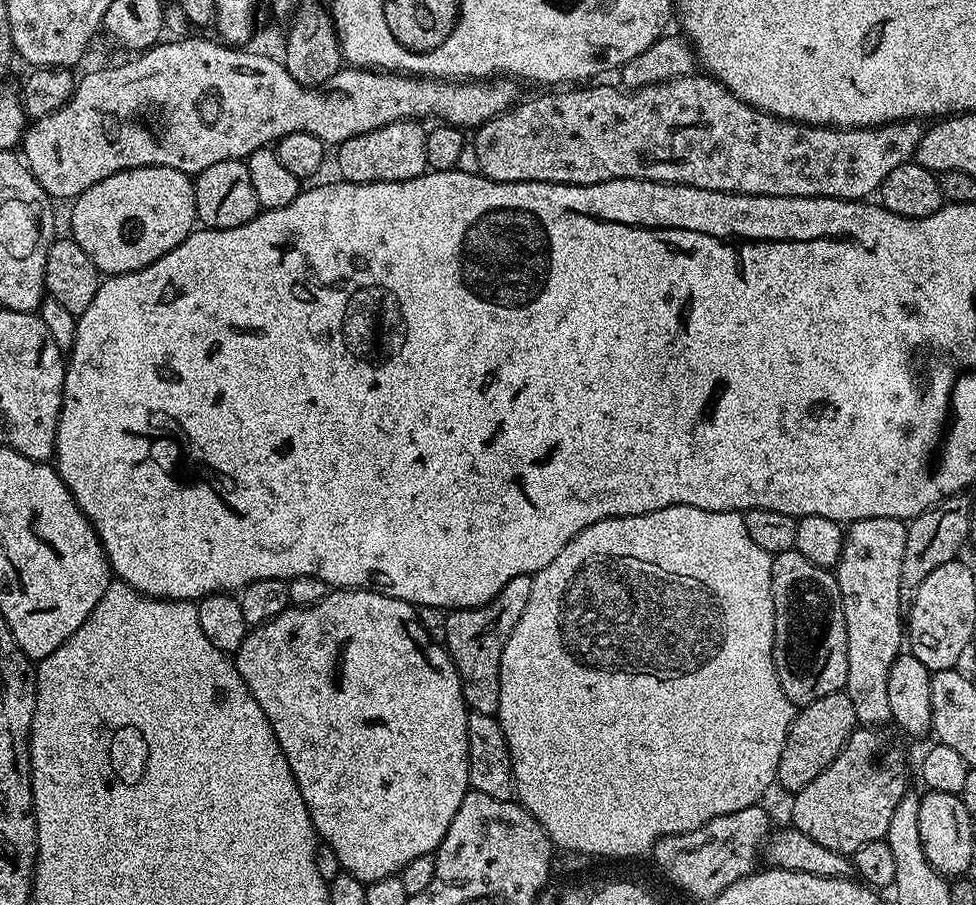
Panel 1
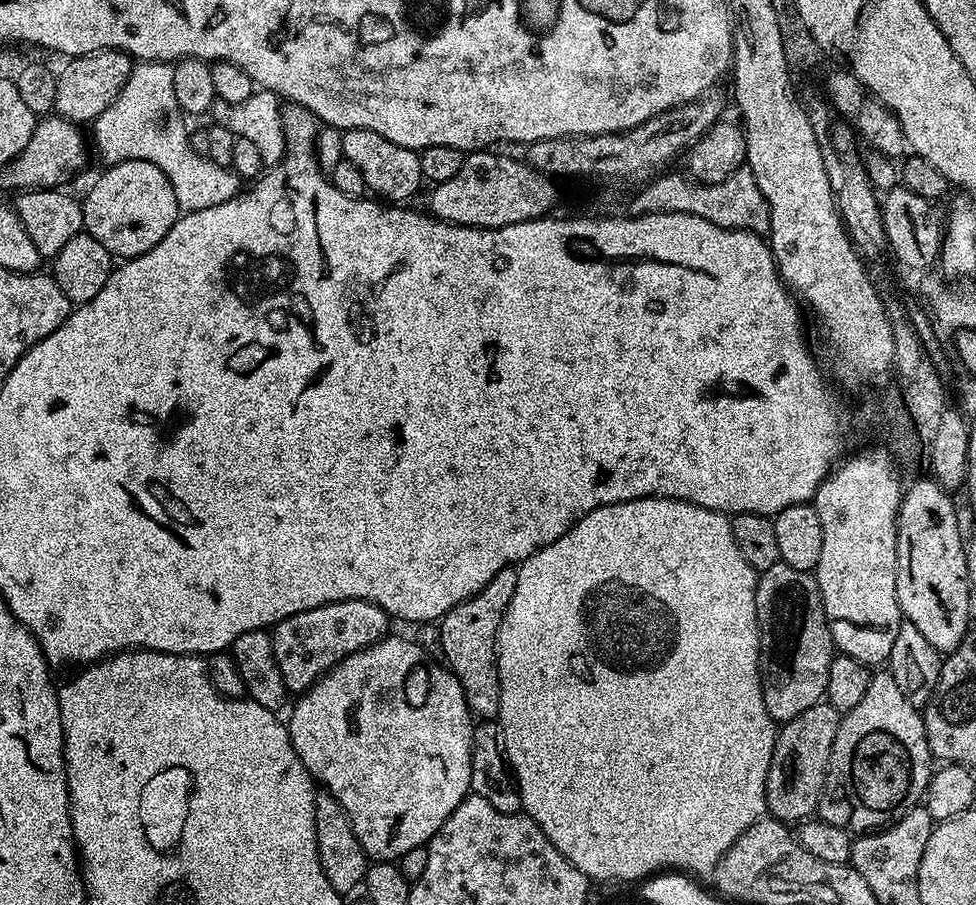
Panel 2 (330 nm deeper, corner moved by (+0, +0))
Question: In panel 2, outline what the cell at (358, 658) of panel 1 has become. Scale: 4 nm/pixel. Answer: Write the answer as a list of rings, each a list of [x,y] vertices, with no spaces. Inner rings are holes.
[[[389,634],[384,639],[366,646],[354,654],[350,654],[345,660],[335,664],[311,688],[299,693],[297,700],[300,701],[293,706],[292,713],[286,716],[288,733],[298,758],[302,758],[302,766],[306,766],[306,770],[312,775],[313,781],[323,791],[329,792],[338,802],[338,806],[342,806],[342,810],[350,818],[350,826],[354,830],[362,850],[376,862],[396,862],[406,854],[406,850],[425,847],[428,841],[432,839],[433,834],[440,829],[442,822],[446,822],[446,818],[450,818],[450,814],[454,814],[457,806],[464,801],[465,796],[469,795],[472,786],[472,730],[474,717],[468,710],[468,703],[462,694],[462,686],[456,675],[439,663],[437,663],[438,665],[430,665],[428,668],[429,688],[424,692],[424,701],[421,704],[411,704],[408,701],[408,692],[404,689],[408,684],[408,675],[424,659],[426,659],[426,653],[416,643],[415,639],[408,637],[407,640],[404,636]]]

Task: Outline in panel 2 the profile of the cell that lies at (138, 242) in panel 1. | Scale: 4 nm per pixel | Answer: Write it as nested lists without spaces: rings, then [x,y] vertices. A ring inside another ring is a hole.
[[[124,160],[103,169],[104,173],[92,184],[92,189],[82,196],[84,209],[83,231],[87,232],[116,258],[131,258],[146,254],[174,226],[176,217],[181,215],[178,202],[174,198],[174,190],[158,170],[150,162],[141,160]]]

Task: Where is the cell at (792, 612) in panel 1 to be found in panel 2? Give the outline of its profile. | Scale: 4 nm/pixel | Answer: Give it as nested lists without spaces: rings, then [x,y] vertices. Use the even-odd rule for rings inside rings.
[[[779,563],[759,573],[756,613],[760,623],[760,685],[770,718],[783,722],[825,699],[826,678],[834,655],[822,594],[811,572]]]

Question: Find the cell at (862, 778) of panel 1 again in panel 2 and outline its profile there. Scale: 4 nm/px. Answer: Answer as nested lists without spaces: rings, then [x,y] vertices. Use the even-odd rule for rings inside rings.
[[[880,671],[873,675],[870,686],[866,686],[862,702],[858,702],[854,710],[841,715],[820,795],[819,819],[830,826],[846,828],[852,834],[867,834],[907,817],[908,811],[921,803],[934,771],[934,757],[926,738],[921,709],[911,704],[906,694],[902,694],[891,672]]]

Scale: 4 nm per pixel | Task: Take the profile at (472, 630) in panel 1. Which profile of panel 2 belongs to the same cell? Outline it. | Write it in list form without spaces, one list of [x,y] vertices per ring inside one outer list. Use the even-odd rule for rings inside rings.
[[[503,568],[486,582],[478,594],[474,594],[466,602],[454,606],[439,621],[440,652],[444,656],[443,663],[456,675],[462,686],[462,694],[468,703],[468,710],[473,717],[481,721],[496,720],[500,715],[500,679],[498,678],[498,666],[496,665],[496,635],[500,624],[504,620],[506,610],[510,606],[510,598],[514,598],[514,586],[518,586],[518,574],[516,568]]]

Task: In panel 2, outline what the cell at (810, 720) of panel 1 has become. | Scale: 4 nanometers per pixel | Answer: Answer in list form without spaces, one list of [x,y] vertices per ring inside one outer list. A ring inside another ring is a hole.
[[[821,702],[810,706],[810,710],[802,710],[798,718],[790,718],[779,725],[774,754],[770,758],[770,770],[766,774],[767,811],[775,819],[803,822],[819,809],[841,715],[832,704]]]

